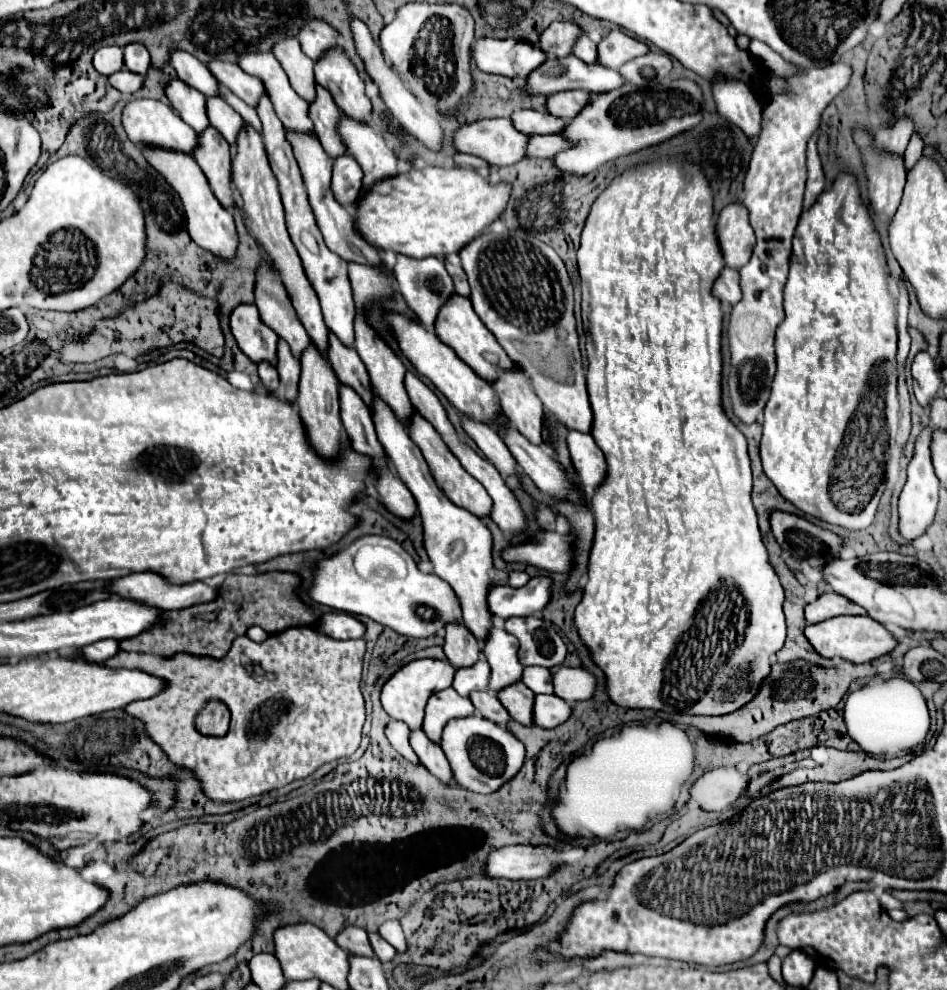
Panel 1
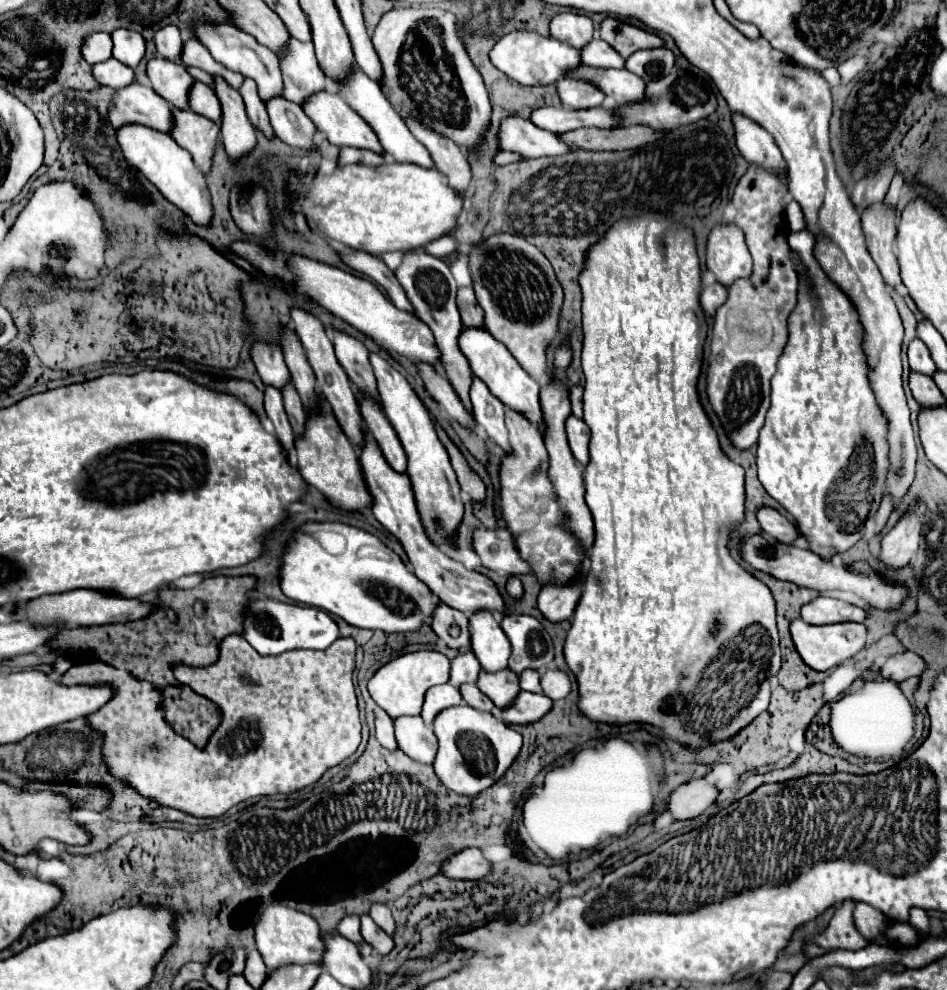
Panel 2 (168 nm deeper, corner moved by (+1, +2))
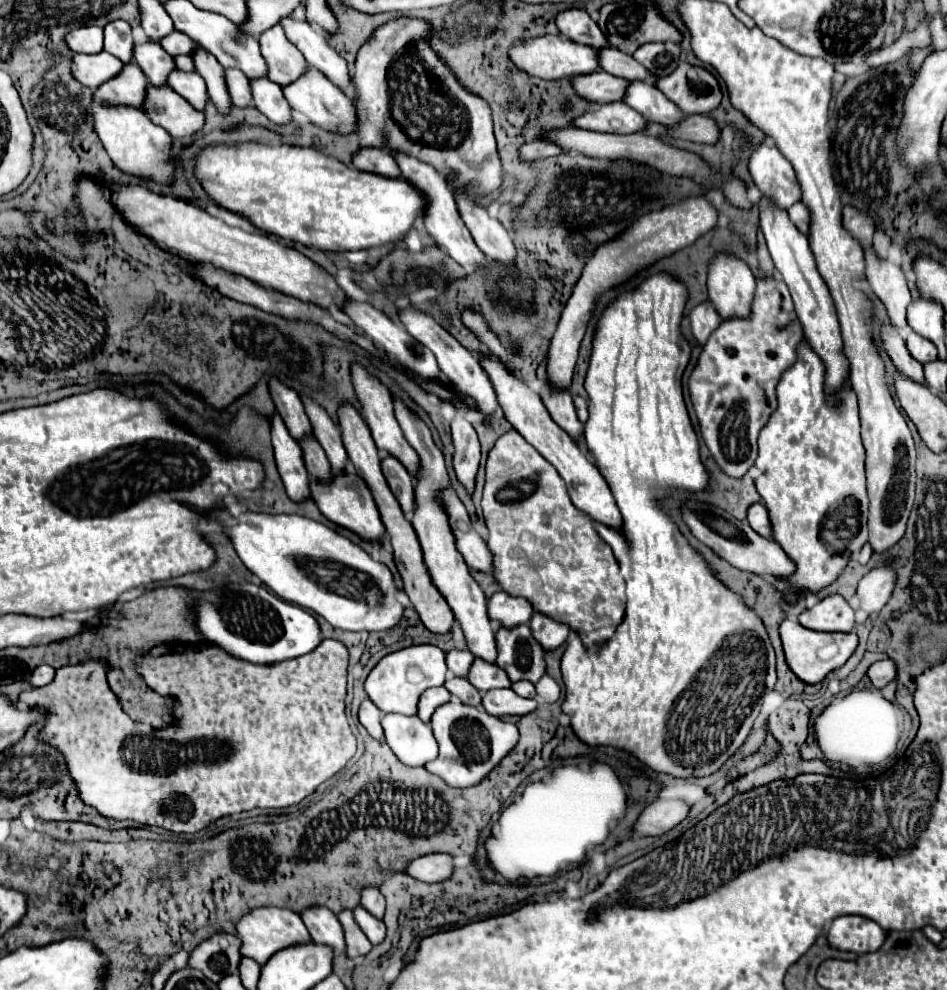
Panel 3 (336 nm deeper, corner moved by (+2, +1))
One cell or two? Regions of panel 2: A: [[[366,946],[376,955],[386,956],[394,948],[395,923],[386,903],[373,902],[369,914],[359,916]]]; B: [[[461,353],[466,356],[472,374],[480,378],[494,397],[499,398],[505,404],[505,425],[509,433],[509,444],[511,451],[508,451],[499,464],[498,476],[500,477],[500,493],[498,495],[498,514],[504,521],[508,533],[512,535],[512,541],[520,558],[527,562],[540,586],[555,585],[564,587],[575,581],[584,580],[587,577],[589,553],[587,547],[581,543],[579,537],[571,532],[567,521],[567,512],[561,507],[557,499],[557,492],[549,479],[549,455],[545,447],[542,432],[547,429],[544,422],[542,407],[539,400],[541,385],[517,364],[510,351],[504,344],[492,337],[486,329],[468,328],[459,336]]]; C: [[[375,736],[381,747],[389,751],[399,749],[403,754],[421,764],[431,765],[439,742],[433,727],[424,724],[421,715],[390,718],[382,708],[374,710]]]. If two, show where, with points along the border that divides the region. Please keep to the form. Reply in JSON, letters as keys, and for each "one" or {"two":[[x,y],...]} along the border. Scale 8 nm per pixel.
{"A":{"two":[[369,914],[369,917],[390,936]]},"B":{"two":[[505,407],[507,406],[518,411],[542,431]]},"C":{"two":[[394,719],[393,730],[398,748]]}}

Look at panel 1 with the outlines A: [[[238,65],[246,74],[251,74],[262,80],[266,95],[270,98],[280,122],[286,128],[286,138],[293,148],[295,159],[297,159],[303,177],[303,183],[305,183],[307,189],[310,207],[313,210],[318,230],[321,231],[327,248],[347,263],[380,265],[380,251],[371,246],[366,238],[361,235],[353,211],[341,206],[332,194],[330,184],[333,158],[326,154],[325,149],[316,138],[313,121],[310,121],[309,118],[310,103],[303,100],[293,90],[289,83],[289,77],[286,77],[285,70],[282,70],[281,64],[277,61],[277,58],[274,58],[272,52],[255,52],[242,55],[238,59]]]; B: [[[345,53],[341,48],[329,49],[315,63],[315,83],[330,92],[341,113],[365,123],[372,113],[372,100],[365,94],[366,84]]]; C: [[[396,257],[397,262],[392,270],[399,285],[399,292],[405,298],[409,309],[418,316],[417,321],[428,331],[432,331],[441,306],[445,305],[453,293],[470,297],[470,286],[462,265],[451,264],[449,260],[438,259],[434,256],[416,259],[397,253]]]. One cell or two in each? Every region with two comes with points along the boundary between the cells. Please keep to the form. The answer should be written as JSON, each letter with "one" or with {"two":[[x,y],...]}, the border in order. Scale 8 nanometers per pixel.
{"A":{"two":[[286,131],[308,133],[315,137]]},"B":"one","C":{"two":[[443,259],[444,266],[453,282],[454,292]]}}

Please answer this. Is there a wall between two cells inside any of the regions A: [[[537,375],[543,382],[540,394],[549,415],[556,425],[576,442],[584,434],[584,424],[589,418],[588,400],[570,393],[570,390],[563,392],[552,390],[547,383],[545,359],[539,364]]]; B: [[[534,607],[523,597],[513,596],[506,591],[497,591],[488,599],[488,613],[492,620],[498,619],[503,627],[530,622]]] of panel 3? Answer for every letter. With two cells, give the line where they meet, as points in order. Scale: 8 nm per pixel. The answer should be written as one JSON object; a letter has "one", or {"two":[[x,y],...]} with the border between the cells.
{"A":{"two":[[572,394],[571,397],[576,416],[583,424]]},"B":"one"}

